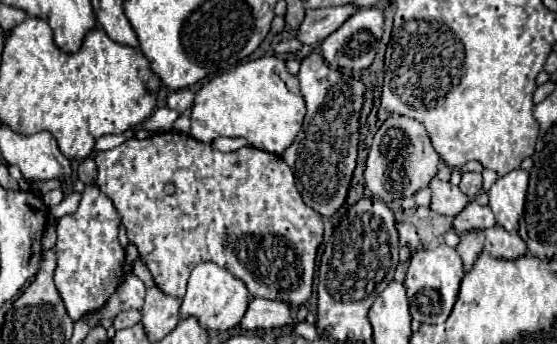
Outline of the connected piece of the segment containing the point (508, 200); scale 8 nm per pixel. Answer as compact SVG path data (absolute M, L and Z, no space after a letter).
M518 168L498 178L494 186L488 190L490 196L488 206L496 216L496 224L506 228L508 232L518 230L518 220L524 212L526 188L528 188L528 172Z

